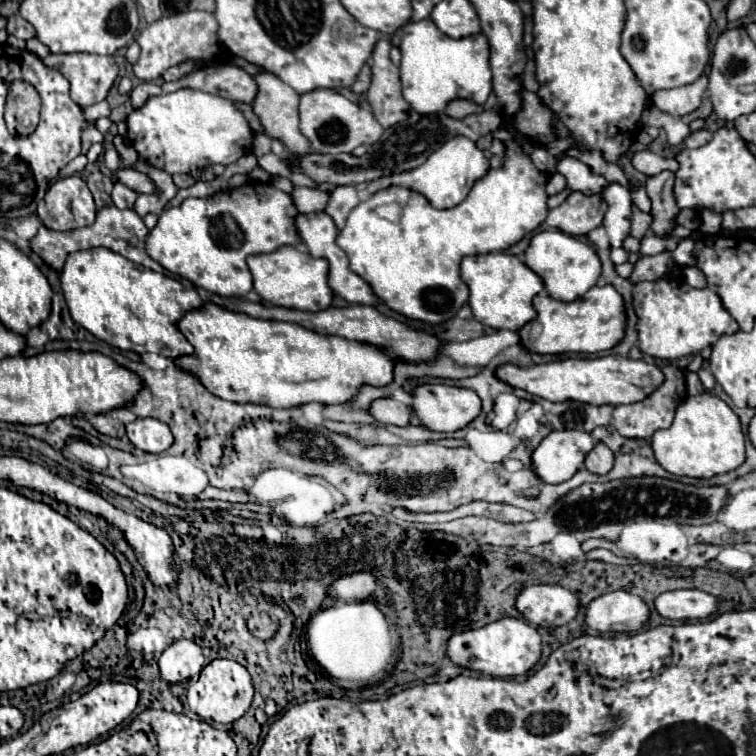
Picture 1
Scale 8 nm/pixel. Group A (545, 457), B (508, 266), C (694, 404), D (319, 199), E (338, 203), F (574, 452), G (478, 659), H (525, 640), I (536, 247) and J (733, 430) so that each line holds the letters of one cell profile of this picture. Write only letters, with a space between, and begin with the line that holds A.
A F
B
C J
D
E
G H
I

